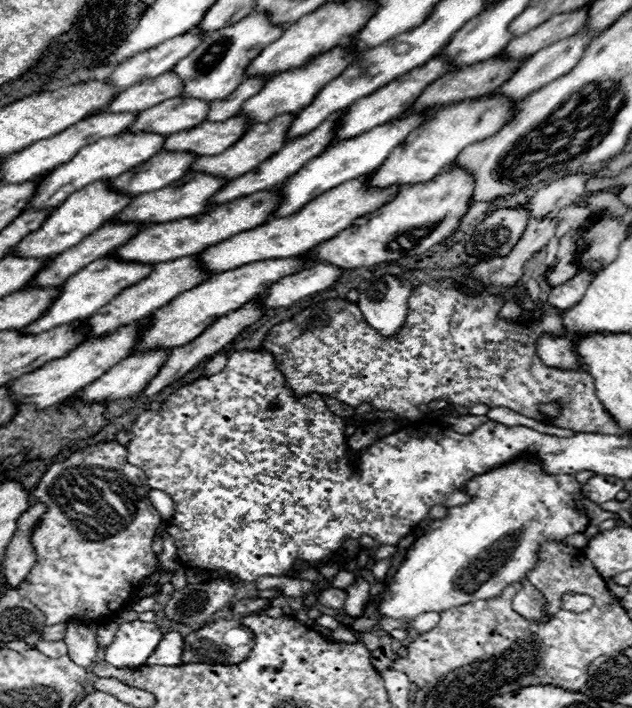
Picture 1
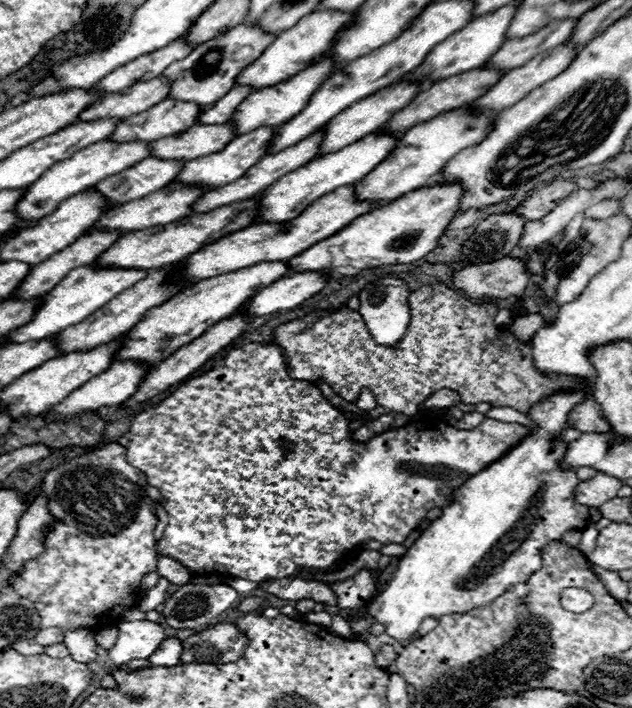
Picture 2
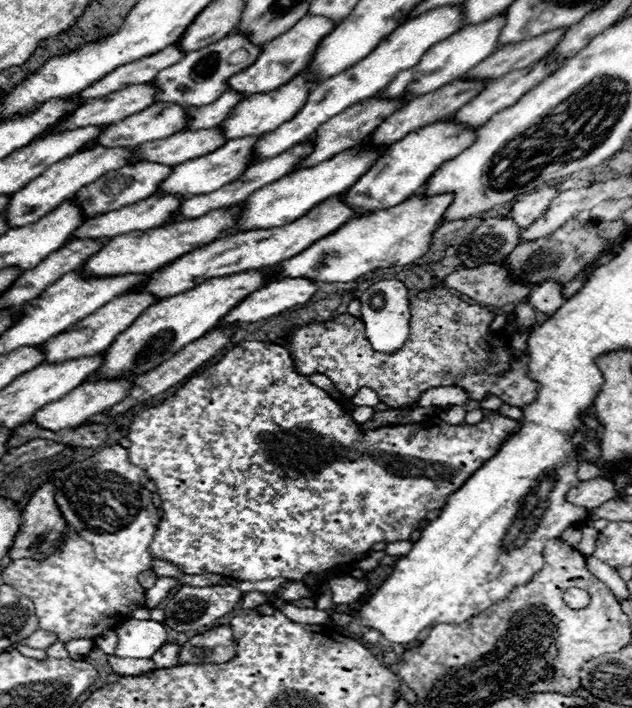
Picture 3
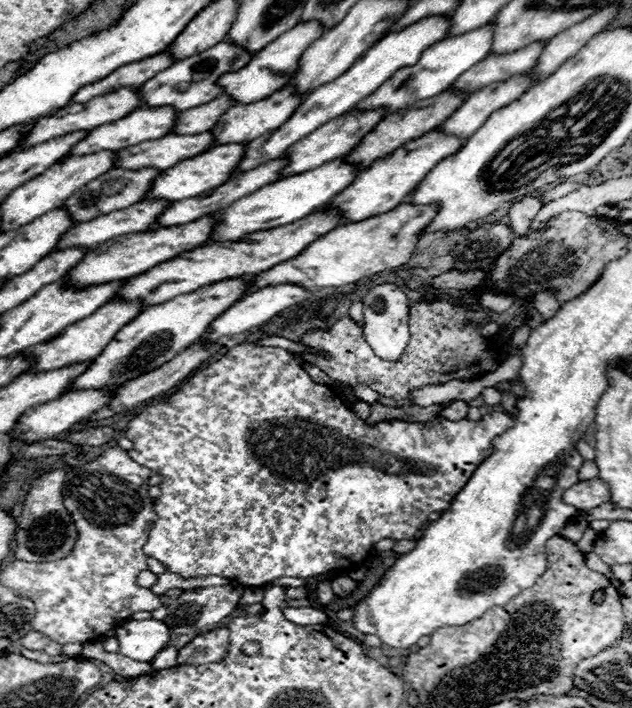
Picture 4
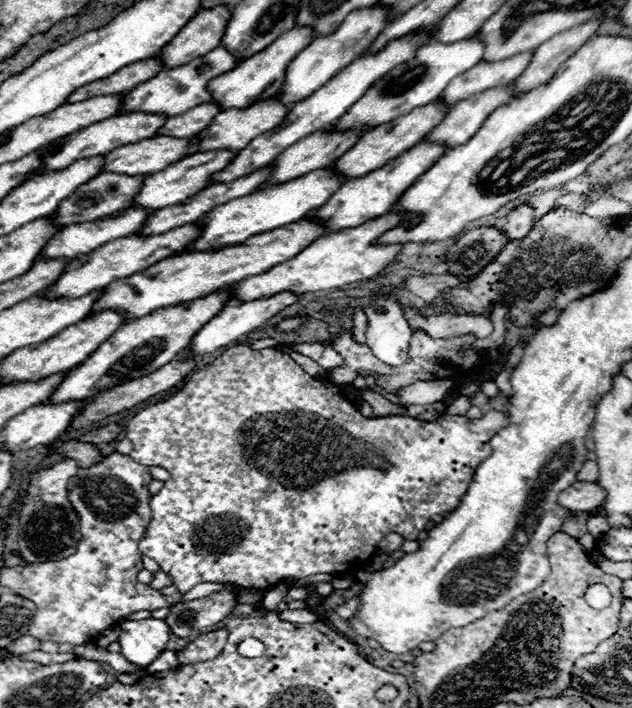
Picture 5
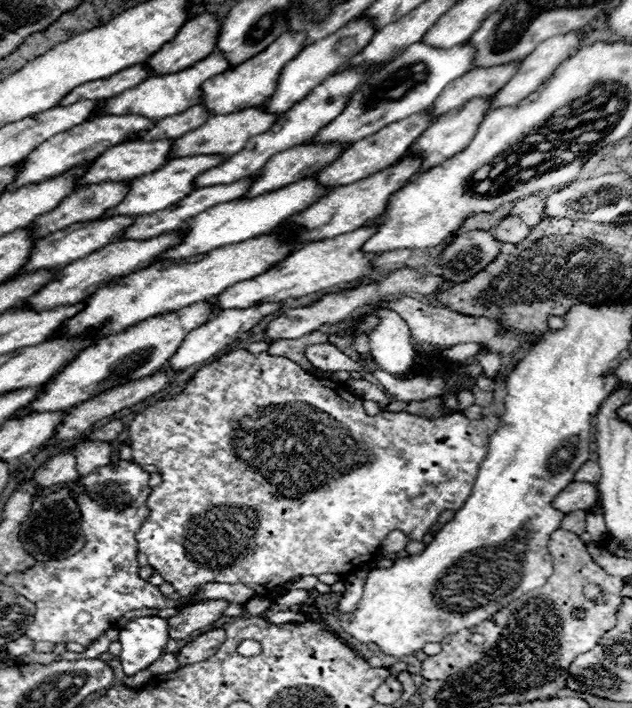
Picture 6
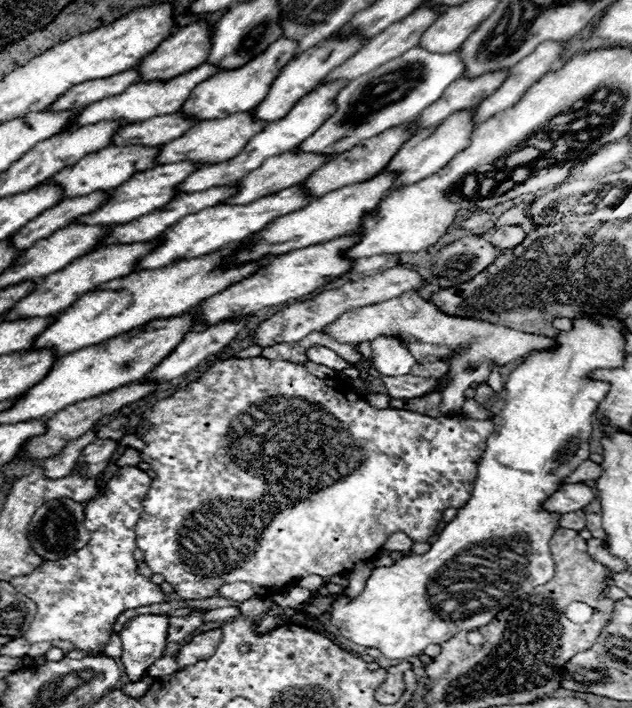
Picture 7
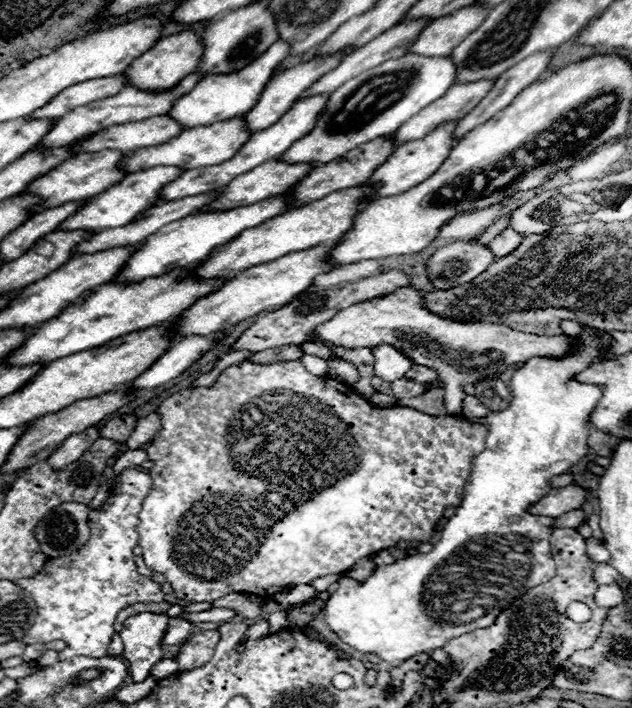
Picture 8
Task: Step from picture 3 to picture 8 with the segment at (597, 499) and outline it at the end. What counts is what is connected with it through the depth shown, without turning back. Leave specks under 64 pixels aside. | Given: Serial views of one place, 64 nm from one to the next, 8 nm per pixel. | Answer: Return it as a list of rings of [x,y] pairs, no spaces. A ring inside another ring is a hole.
[[[576,484],[564,486],[564,488],[552,488],[550,494],[546,494],[542,500],[538,500],[534,506],[528,508],[534,516],[550,516],[556,518],[560,514],[566,514],[570,510],[576,510],[586,500],[588,492]]]

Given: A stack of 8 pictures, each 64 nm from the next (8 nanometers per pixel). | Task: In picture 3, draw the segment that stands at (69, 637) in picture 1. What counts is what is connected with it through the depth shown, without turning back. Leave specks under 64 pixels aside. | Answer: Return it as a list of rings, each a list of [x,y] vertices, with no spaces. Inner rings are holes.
[[[70,640],[70,642],[66,642],[64,646],[66,646],[66,650],[68,650],[68,656],[70,656],[70,658],[84,660],[84,658],[90,654],[90,650],[92,650],[92,646],[94,646],[94,642],[92,642],[92,640]]]

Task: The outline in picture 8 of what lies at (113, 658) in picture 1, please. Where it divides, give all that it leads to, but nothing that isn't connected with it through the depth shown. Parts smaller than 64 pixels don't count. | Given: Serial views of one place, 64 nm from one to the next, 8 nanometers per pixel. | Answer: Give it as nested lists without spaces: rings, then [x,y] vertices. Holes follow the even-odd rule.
[[[142,612],[124,622],[120,632],[124,642],[122,656],[130,666],[130,676],[134,682],[144,682],[150,676],[152,666],[162,658],[162,638],[166,628],[166,614]]]

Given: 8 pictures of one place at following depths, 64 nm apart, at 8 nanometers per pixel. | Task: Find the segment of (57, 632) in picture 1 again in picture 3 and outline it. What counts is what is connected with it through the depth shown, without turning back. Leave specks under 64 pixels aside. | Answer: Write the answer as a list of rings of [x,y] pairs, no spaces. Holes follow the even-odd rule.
[[[36,630],[34,634],[30,634],[26,640],[22,640],[22,644],[26,644],[26,646],[30,646],[30,648],[48,648],[50,644],[54,644],[56,642],[56,638],[54,638],[54,634],[50,634],[50,632],[44,632],[44,630]]]

